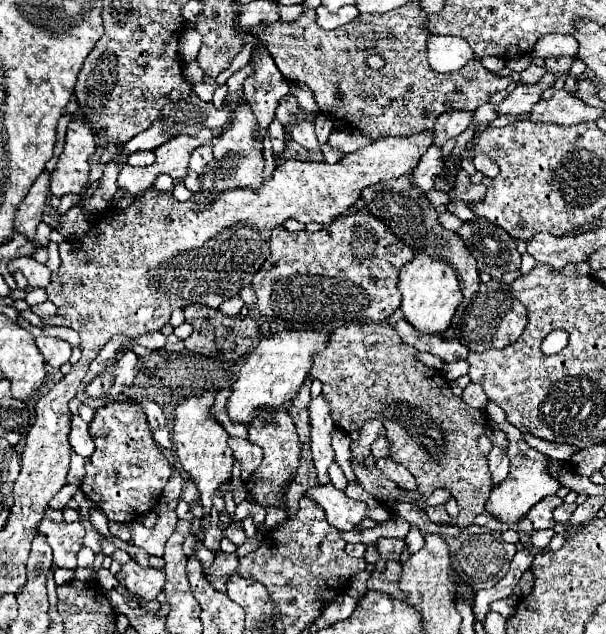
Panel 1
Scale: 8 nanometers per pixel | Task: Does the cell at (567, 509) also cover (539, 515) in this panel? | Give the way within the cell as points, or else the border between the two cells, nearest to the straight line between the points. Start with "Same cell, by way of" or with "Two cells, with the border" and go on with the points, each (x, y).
Two cells, with the border (556, 523), (556, 520), (553, 516), (553, 512), (561, 504), (563, 504), (564, 501)

